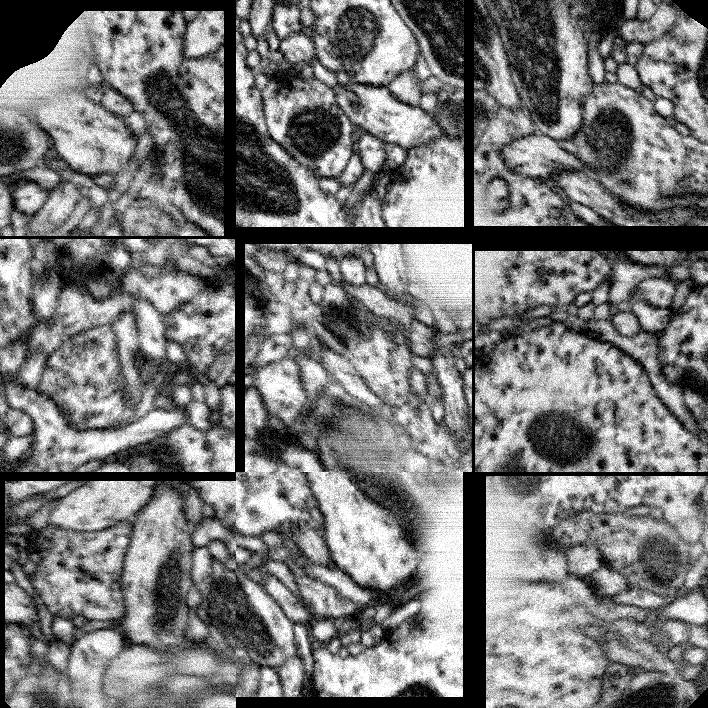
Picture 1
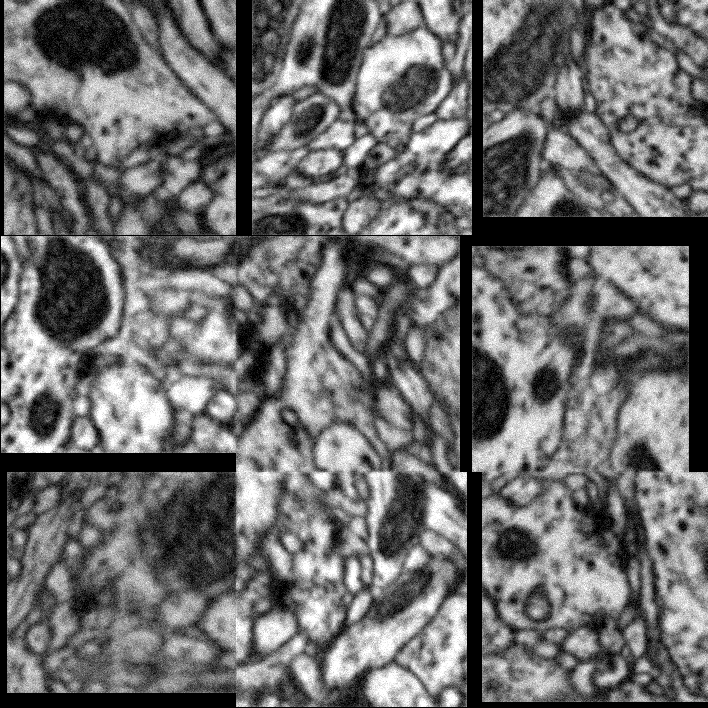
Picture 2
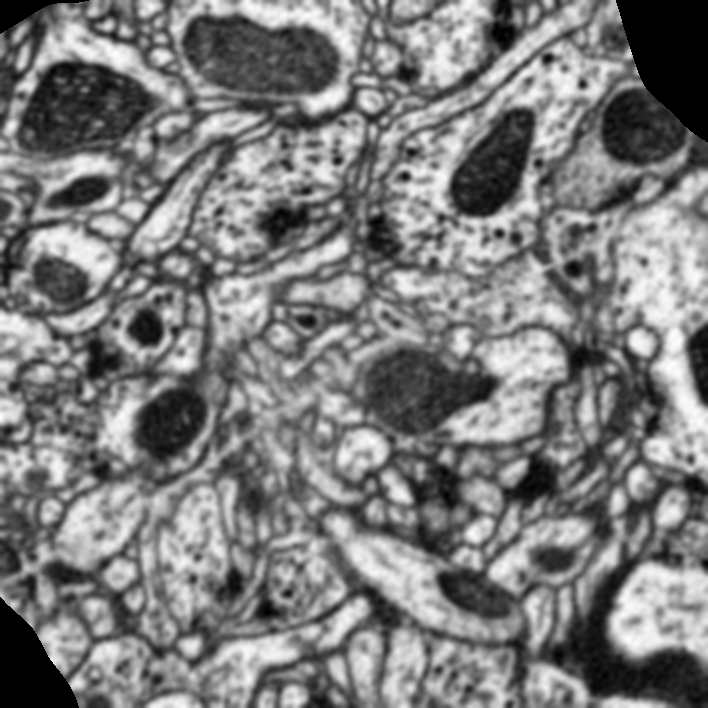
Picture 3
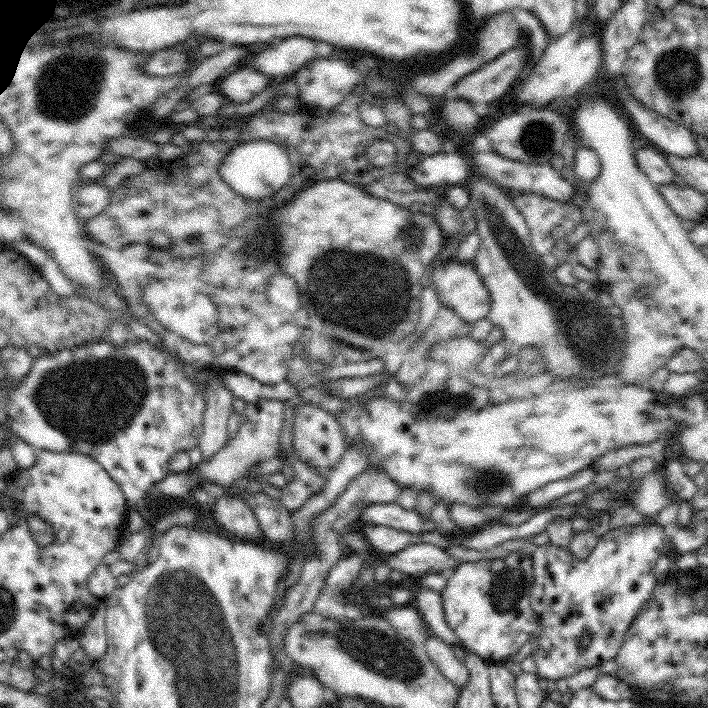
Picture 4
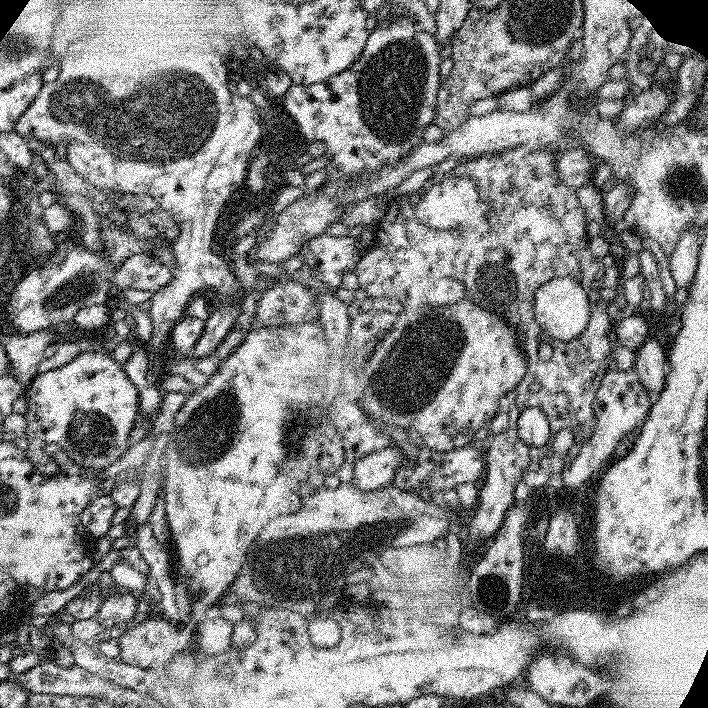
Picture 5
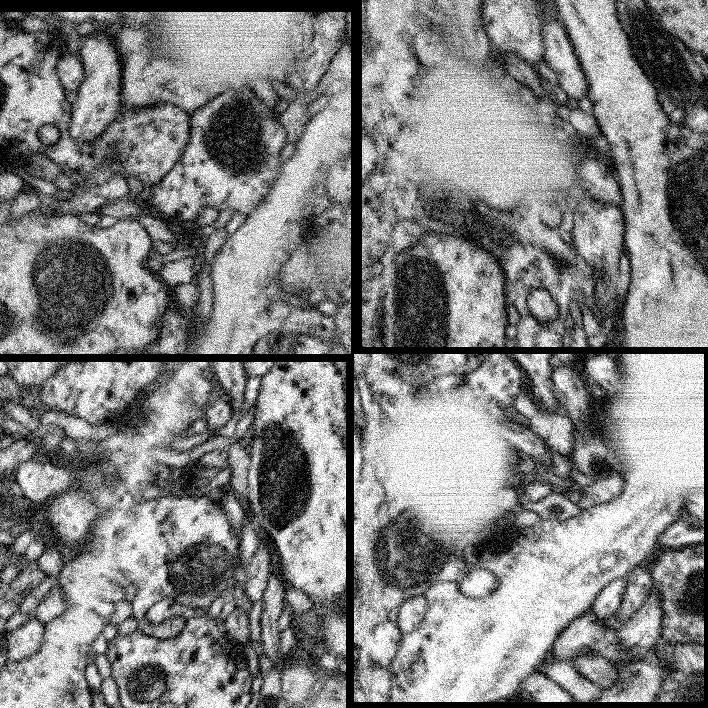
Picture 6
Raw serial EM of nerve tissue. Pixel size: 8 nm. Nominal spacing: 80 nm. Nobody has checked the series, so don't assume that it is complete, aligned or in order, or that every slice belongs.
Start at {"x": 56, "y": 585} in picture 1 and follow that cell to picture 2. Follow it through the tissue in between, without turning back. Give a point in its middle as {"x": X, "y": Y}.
{"x": 455, "y": 647}

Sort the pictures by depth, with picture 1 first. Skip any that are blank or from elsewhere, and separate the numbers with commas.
1, 2, 3, 4, 5, 6

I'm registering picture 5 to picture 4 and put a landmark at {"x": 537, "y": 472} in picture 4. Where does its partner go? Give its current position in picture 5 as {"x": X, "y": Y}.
{"x": 188, "y": 488}

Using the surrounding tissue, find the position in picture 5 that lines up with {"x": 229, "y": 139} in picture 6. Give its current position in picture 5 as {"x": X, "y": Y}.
{"x": 385, "y": 81}

